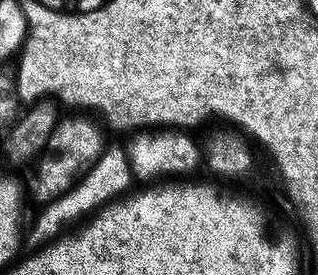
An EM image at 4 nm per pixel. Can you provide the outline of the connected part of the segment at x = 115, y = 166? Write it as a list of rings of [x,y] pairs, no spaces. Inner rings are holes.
[[[113,145],[106,146],[105,150],[101,152],[101,156],[77,180],[77,184],[71,189],[67,189],[67,193],[63,193],[55,201],[44,204],[38,210],[41,212],[34,217],[33,224],[30,227],[28,224],[27,227],[30,248],[40,249],[46,244],[52,243],[53,240],[60,239],[63,233],[76,228],[86,217],[100,211],[108,203],[122,198],[132,188],[129,186],[134,186],[134,183],[133,170],[129,164],[128,154],[122,148],[120,151],[119,148],[113,147]]]

